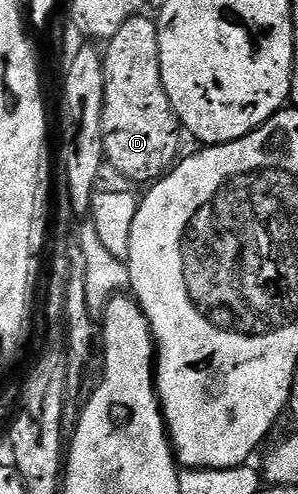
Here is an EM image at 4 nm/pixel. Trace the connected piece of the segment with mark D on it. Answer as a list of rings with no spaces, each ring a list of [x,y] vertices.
[[[136,16],[125,20],[125,24],[121,24],[121,28],[114,36],[106,43],[107,50],[103,54],[103,75],[107,77],[105,80],[105,94],[107,96],[107,104],[103,109],[103,152],[106,161],[119,174],[124,174],[127,178],[132,178],[135,182],[147,182],[146,184],[154,183],[156,180],[163,177],[168,170],[172,169],[180,161],[181,153],[179,149],[183,146],[184,135],[181,133],[179,125],[179,117],[175,114],[175,108],[169,96],[165,84],[161,80],[161,52],[159,51],[159,28],[154,17],[143,18],[144,16]]]

